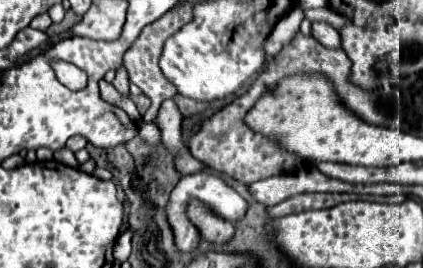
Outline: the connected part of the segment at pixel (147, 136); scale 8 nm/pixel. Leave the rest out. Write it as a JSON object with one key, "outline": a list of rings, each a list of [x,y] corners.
{"outline":[[[142,123],[140,127],[138,127],[138,133],[140,133],[140,137],[144,139],[144,141],[148,141],[148,143],[158,143],[160,141],[160,129],[154,125],[154,123]]]}

